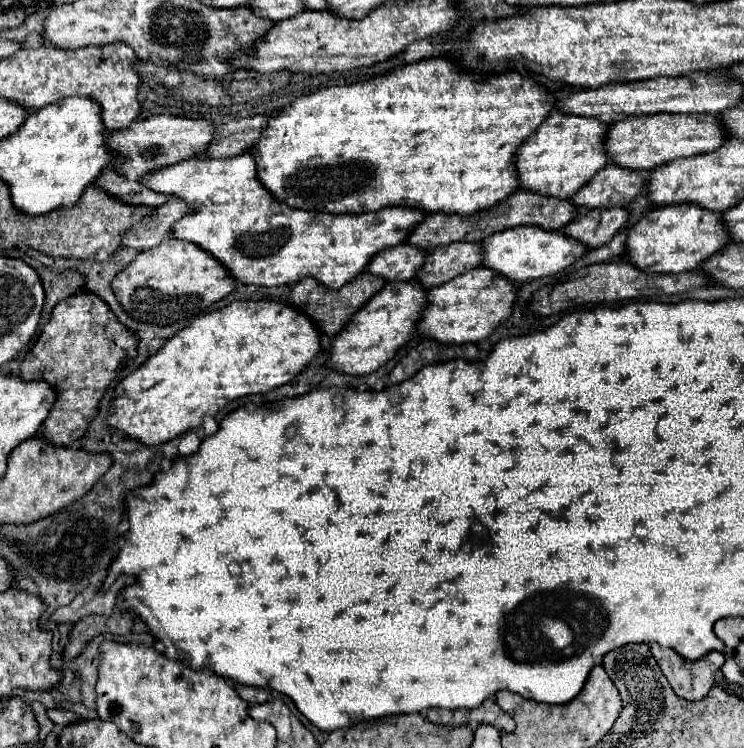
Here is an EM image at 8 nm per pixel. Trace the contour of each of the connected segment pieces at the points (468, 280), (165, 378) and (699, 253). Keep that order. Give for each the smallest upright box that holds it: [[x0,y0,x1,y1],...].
[[418,268,516,344],[108,302,322,446],[626,204,728,274]]

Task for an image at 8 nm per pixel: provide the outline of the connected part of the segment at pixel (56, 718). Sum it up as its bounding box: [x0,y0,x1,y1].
[48,708,80,728]

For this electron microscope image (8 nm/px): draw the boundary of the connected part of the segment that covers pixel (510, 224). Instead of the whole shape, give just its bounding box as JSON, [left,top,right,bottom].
[408,192,578,250]

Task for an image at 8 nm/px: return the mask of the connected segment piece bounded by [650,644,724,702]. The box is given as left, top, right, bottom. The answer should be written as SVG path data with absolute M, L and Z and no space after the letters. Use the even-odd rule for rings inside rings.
M650 644L652 656L656 658L660 670L668 678L674 692L684 700L702 700L708 690L714 686L714 674L724 664L722 652L708 652L698 660L686 660L678 656L674 650L662 648L658 644Z

